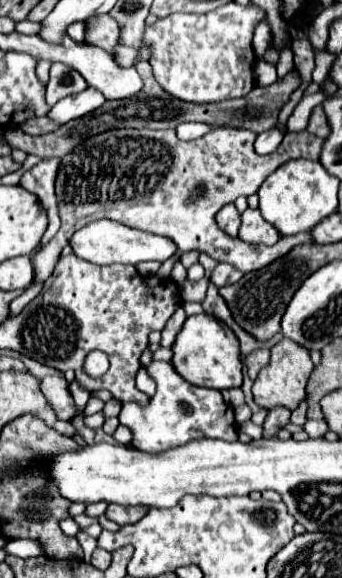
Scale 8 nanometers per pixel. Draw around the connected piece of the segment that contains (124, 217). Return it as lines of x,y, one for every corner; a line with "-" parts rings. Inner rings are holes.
225,127
213,129
193,141
181,141
173,129
109,129
85,139
59,163
55,193
61,229
49,245
31,257
37,281
43,283
53,273
59,253
73,233
95,219
111,219
133,229
169,237
177,245
177,251
197,249
215,261
237,267
241,273
257,271
283,257
287,253
287,237
281,237
271,247
251,245
223,233
217,227
215,214
239,195
249,197
257,193
261,183
285,161
299,157
317,161
323,139
309,131
287,133
271,155
257,155
253,143
253,131

